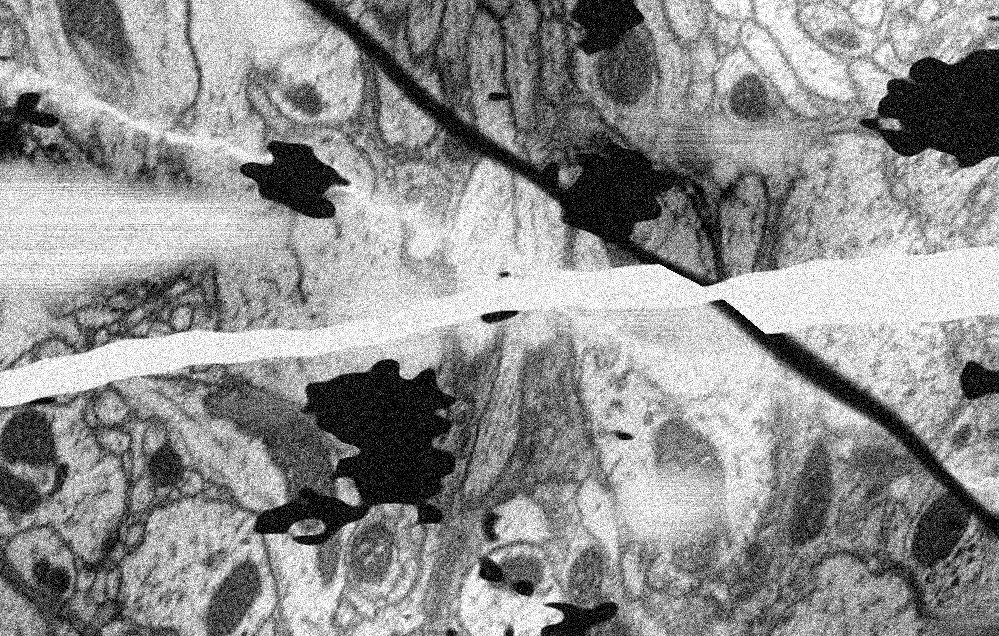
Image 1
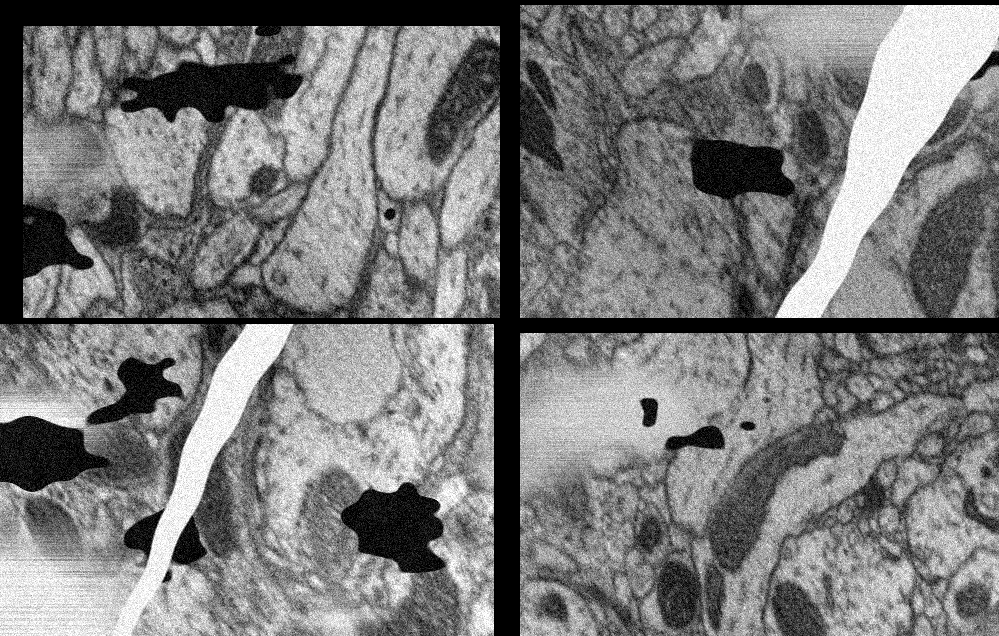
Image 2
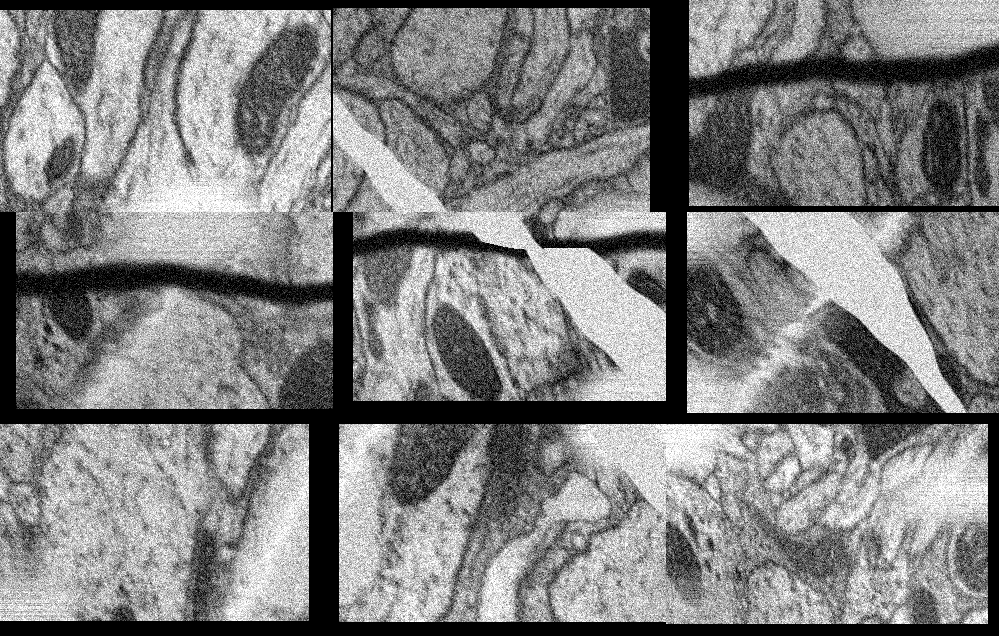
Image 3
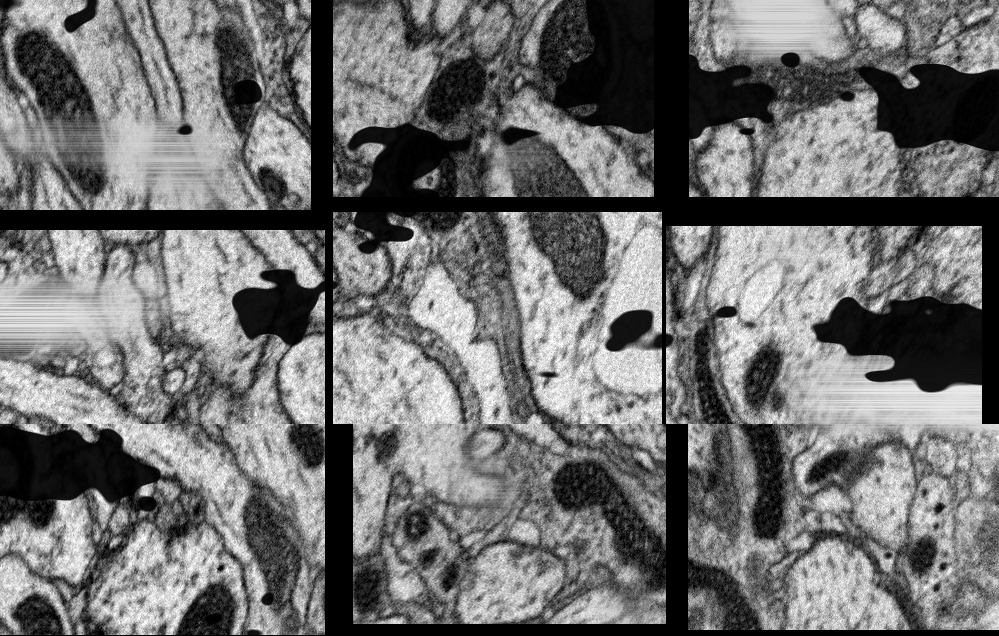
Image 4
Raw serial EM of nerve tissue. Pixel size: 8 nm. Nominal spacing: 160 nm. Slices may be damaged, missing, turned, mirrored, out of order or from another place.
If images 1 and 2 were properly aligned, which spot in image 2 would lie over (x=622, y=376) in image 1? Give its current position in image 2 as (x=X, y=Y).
(x=399, y=396)

